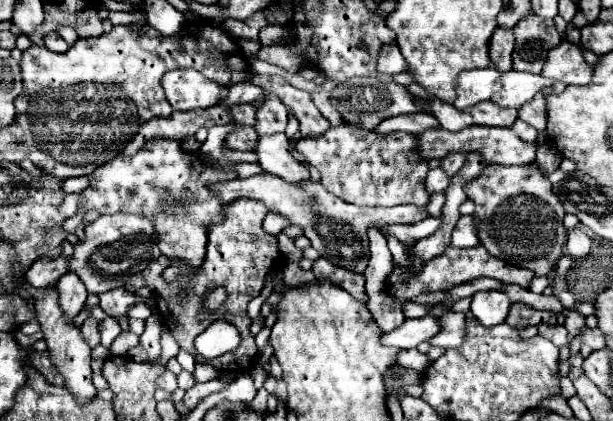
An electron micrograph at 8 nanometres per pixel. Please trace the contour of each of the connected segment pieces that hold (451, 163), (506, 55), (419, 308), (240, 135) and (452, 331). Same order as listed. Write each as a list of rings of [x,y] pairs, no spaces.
[[[449,153],[447,157],[443,157],[443,161],[441,161],[441,167],[449,173],[449,175],[455,175],[461,167],[463,167],[463,163],[465,163],[465,153]]]
[[[497,27],[493,37],[491,37],[491,43],[489,43],[489,57],[499,71],[509,71],[511,69],[513,45],[515,45],[513,31],[505,29],[505,27]]]
[[[409,302],[404,305],[403,313],[405,318],[417,318],[425,316],[428,313],[428,305],[420,305],[415,302]]]
[[[235,125],[235,129],[225,135],[223,145],[229,147],[229,149],[247,151],[247,149],[251,149],[251,143],[255,143],[255,139],[257,139],[257,133],[255,133],[253,127],[249,127],[249,125]]]
[[[445,313],[441,315],[441,323],[443,323],[441,333],[435,335],[435,339],[431,339],[429,343],[443,349],[459,347],[465,339],[465,327],[467,327],[465,313]]]

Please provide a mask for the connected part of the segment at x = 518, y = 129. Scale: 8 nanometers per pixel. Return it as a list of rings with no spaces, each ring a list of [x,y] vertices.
[[[517,119],[517,121],[513,123],[513,131],[515,131],[521,139],[527,139],[527,141],[531,141],[531,143],[535,143],[535,139],[537,139],[537,131],[535,131],[531,125],[527,125],[525,121],[521,121],[521,119]]]

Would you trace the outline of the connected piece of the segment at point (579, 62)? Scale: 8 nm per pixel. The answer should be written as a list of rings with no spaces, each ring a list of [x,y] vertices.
[[[561,41],[559,47],[549,51],[541,73],[567,85],[587,85],[593,77],[593,65],[585,61],[583,49],[579,45]]]

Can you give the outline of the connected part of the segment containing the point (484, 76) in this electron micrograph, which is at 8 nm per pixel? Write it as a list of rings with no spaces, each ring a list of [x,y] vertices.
[[[495,67],[463,71],[457,79],[457,99],[455,107],[465,109],[479,101],[487,101],[495,91],[501,89],[501,73]]]

